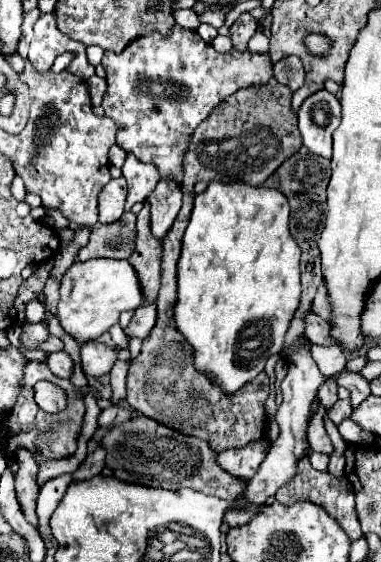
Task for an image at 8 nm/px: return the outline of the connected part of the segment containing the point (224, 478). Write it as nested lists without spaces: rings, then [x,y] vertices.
[[[137,415],[135,419],[113,427],[101,441],[107,449],[107,467],[113,469],[113,475],[127,483],[139,483],[147,487],[163,487],[163,489],[181,489],[191,487],[205,495],[219,497],[229,503],[239,503],[239,507],[231,507],[223,515],[223,523],[229,527],[239,527],[249,523],[263,505],[243,503],[243,493],[247,489],[247,481],[227,473],[217,463],[217,451],[203,439],[183,435],[175,429],[169,429],[157,423],[151,417]]]

